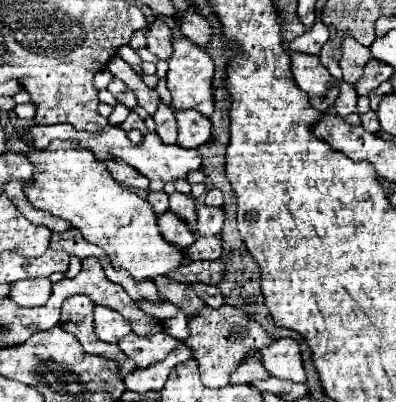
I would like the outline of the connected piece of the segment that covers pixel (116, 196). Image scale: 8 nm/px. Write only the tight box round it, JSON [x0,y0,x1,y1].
[25,142,189,282]

